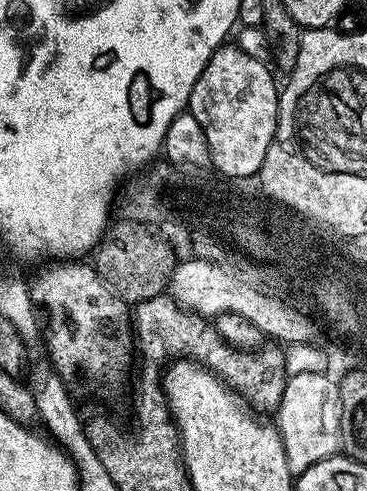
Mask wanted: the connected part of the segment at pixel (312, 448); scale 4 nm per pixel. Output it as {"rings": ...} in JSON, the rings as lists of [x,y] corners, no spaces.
{"rings":[[[326,373],[296,375],[287,380],[280,407],[276,410],[276,428],[284,443],[284,455],[288,459],[291,474],[303,473],[308,467],[335,456],[342,444],[342,408],[338,398],[338,386],[329,381]]]}

